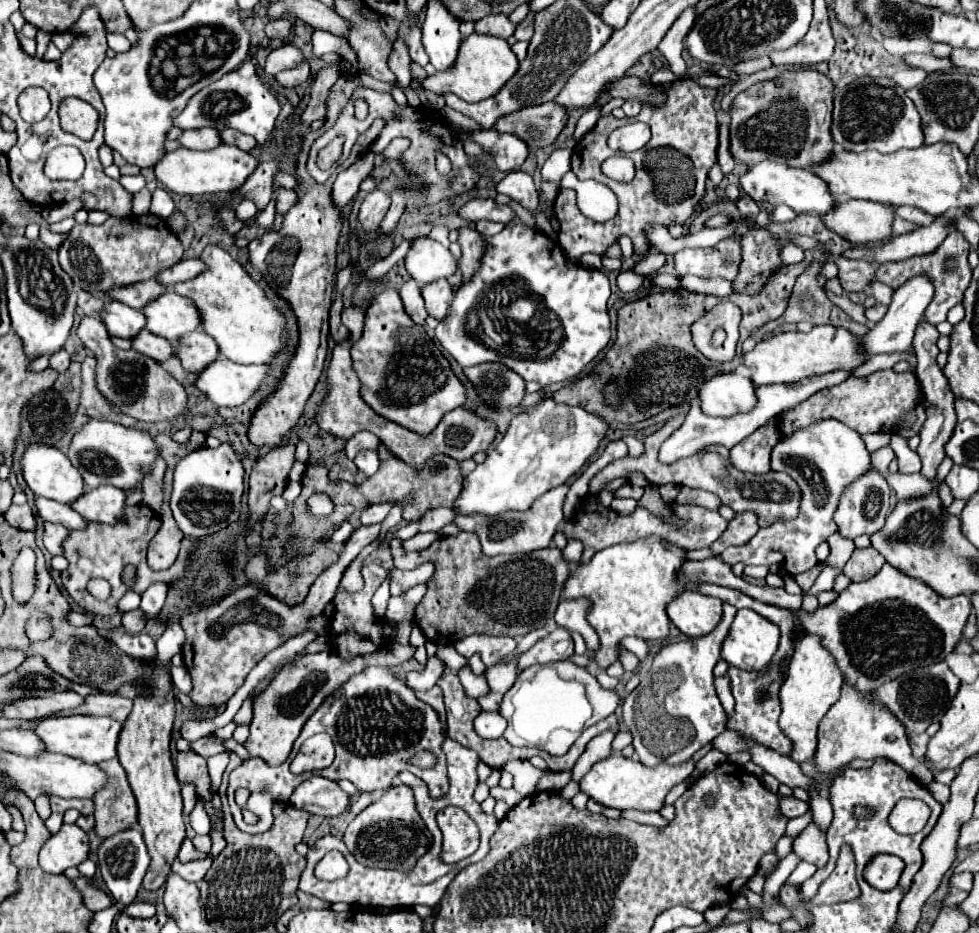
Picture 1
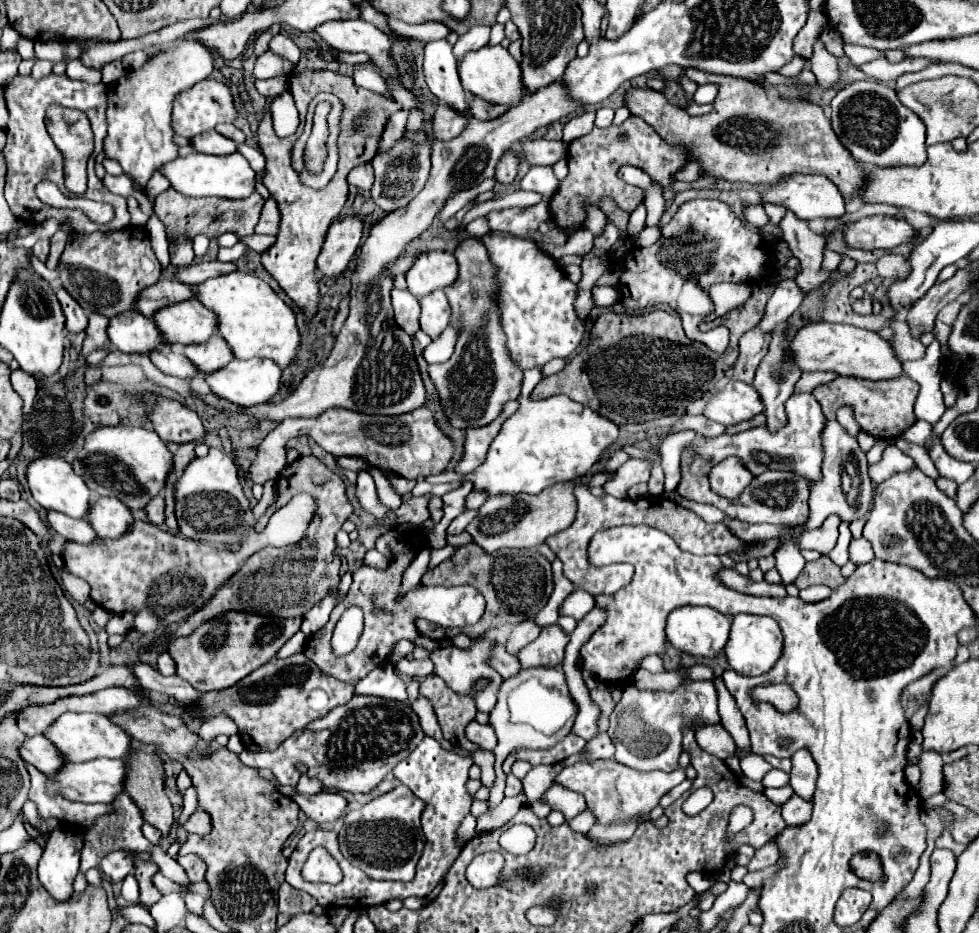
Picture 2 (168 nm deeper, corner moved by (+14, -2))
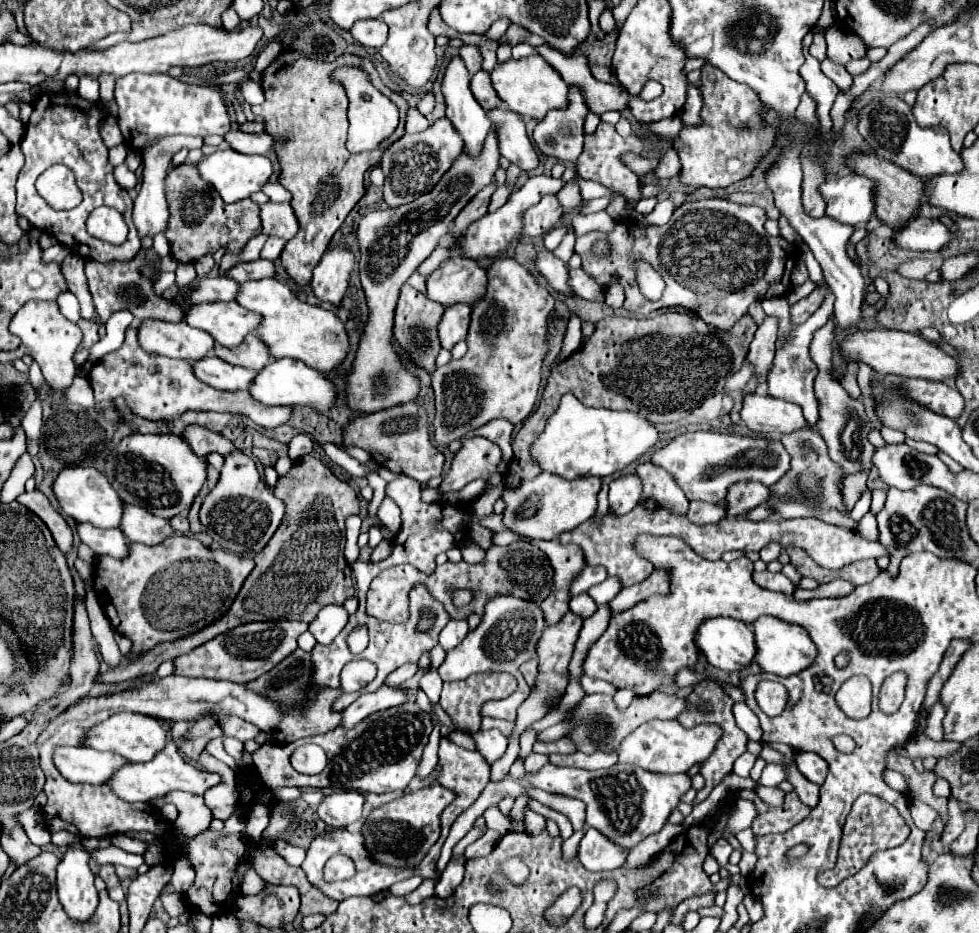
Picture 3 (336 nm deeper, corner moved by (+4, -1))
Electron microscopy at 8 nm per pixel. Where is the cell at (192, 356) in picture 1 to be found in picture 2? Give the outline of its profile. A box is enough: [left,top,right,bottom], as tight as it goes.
[184,334,234,374]

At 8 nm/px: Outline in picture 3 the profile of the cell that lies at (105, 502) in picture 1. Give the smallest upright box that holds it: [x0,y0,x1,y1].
[120,505,172,547]

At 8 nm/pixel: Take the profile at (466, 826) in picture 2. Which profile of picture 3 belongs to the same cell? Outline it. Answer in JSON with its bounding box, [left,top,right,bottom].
[436,857,466,897]

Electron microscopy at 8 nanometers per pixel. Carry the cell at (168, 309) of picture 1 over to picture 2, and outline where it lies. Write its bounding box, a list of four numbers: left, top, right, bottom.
[152,300,216,344]

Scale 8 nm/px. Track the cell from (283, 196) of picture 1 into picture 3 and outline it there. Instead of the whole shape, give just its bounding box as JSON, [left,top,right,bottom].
[260,203,298,239]

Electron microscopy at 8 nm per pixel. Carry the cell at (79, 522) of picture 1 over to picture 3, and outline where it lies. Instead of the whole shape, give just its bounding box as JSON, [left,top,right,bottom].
[76,523,130,559]

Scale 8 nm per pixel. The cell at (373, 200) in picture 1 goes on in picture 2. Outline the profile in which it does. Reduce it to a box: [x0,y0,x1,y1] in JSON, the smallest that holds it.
[318,216,364,278]

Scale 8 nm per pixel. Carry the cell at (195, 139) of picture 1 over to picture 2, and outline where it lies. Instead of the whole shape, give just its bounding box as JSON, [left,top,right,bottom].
[190,130,236,156]

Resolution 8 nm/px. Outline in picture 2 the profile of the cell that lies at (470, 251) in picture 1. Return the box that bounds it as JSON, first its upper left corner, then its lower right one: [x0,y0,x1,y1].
[428,238,522,428]

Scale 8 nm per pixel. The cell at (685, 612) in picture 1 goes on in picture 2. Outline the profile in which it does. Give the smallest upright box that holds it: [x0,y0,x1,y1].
[666,606,730,658]

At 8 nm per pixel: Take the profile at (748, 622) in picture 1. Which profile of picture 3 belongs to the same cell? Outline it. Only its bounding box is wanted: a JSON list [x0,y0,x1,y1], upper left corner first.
[754,617,818,677]

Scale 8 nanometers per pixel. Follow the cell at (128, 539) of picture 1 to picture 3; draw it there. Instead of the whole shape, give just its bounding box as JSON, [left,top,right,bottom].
[94,535,254,661]

